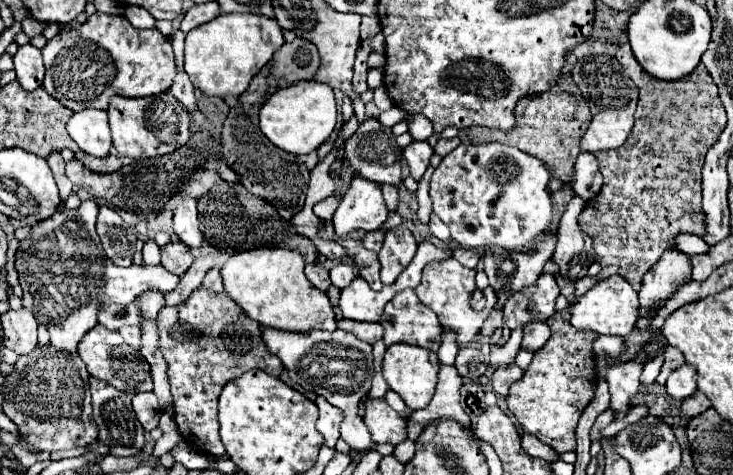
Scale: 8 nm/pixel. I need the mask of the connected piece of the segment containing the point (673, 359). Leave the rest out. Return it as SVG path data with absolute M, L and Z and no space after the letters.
M669 346L669 348L665 350L663 358L665 358L665 360L663 360L661 372L659 372L659 376L657 376L657 384L659 384L659 386L665 386L665 380L669 378L669 374L671 374L673 370L677 370L679 366L685 364L683 354L681 354L677 348L673 348L673 346Z

